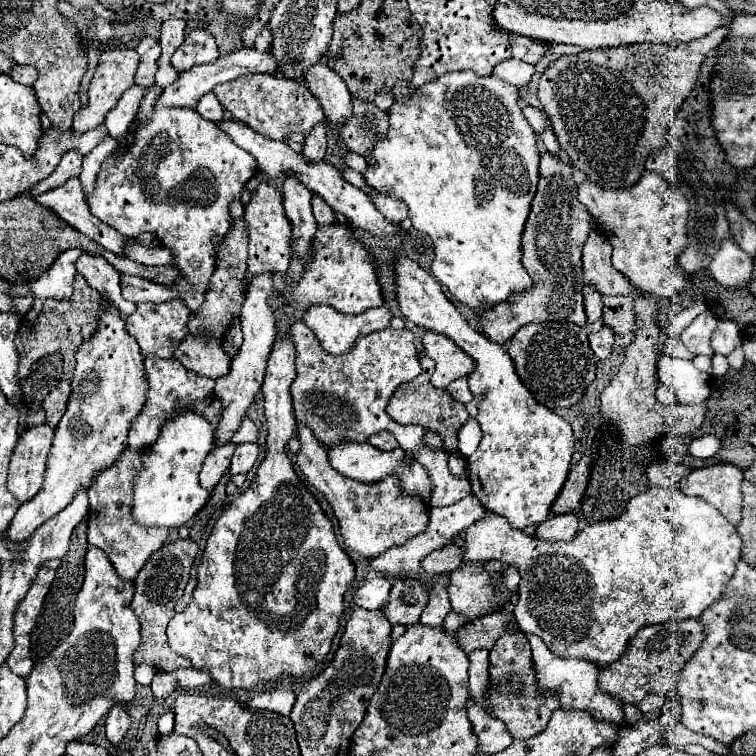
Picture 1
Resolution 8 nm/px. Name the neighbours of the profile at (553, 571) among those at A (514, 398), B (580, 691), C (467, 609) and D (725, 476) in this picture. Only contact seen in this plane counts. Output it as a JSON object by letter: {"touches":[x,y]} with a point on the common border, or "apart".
{"A":{"touches":[506,519]},"B":{"touches":[560,656]},"C":{"touches":[475,559]},"D":{"touches":[709,504]}}

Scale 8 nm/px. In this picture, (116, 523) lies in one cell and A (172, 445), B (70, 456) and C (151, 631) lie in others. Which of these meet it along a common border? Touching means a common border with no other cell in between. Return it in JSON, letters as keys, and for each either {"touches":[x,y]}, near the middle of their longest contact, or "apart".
{"A":{"touches":[132,500]},"B":{"touches":[105,469]},"C":{"touches":[147,560]}}

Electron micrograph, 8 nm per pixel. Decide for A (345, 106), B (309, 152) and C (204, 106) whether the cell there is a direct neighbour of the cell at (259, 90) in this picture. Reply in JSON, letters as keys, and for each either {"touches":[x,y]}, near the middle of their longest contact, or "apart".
{"A":{"touches":[315,96]},"B":{"touches":[314,127]},"C":{"touches":[219,101]}}

